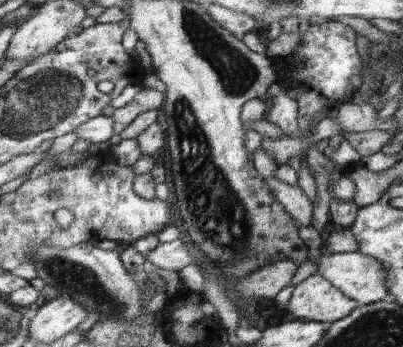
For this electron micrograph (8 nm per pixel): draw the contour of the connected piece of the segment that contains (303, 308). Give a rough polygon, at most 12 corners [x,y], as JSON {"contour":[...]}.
{"contour":[[315,273],[295,286],[287,308],[330,324],[358,305]]}

